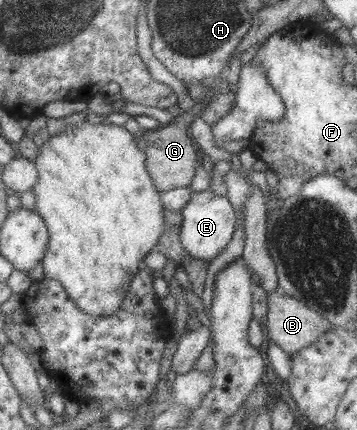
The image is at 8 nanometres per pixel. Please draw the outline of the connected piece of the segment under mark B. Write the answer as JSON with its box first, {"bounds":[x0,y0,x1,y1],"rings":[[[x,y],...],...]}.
{"bounds":[265,289,335,353],"rings":[[[279,289],[266,291],[266,294],[268,310],[265,327],[268,329],[268,339],[279,345],[286,353],[296,353],[298,349],[304,349],[314,343],[326,329],[335,329],[334,325],[323,318],[320,313],[315,312],[292,295],[283,293]]]}

